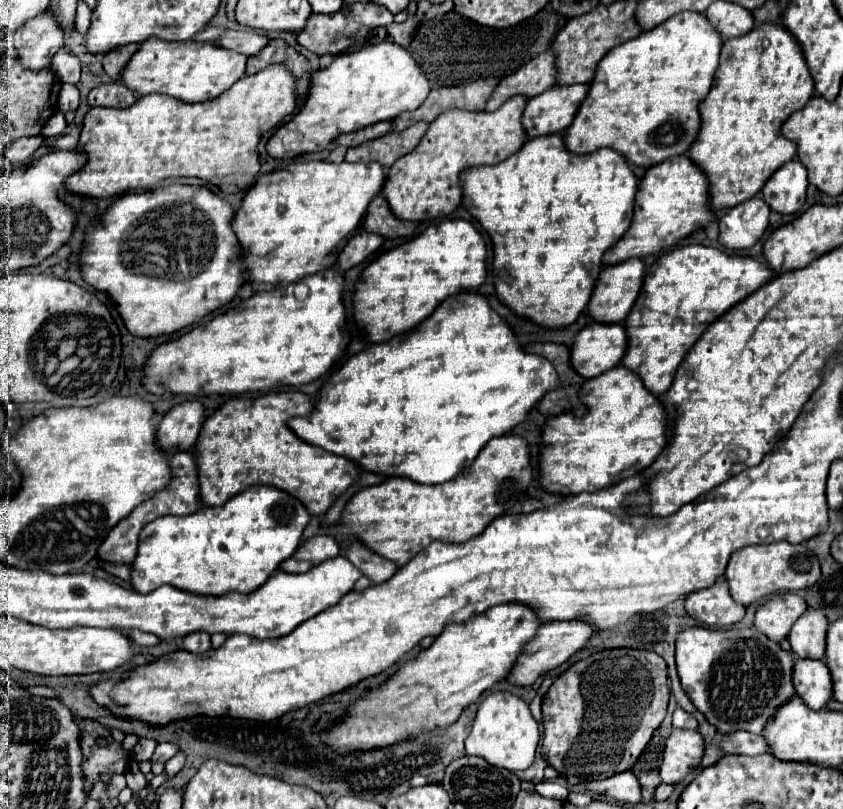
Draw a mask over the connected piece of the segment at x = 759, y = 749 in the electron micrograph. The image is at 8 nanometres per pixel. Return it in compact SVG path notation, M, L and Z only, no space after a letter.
M737 731L733 735L723 737L721 749L725 753L735 753L735 755L763 755L769 753L769 743L763 739L763 735Z

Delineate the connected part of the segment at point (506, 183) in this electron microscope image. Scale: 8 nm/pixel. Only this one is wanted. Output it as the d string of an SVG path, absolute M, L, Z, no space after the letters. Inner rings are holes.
M551 133L551 135L529 139L515 155L511 155L509 159L505 159L497 165L479 165L479 167L471 167L471 169L463 171L461 183L463 183L463 203L465 203L467 211L473 217L477 217L477 221L483 225L483 229L489 233L489 237L493 241L493 281L495 281L495 289L497 289L499 299L507 307L511 307L515 313L529 317L537 325L543 325L543 327L567 327L567 325L571 325L581 315L581 311L587 307L587 303L591 299L595 281L601 273L603 253L607 249L611 249L625 235L627 227L631 225L631 215L633 215L633 205L635 205L639 181L633 175L627 159L609 147L597 149L597 151L587 153L587 155L575 155L565 147L561 133Z

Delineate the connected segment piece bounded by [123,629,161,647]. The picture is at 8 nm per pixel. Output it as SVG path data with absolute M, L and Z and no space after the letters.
M125 629L123 631L127 637L131 637L137 645L145 645L145 647L153 647L153 645L159 645L161 643L161 639L159 637L155 637L155 635L151 635L151 633L141 633L141 631L129 631L129 629Z

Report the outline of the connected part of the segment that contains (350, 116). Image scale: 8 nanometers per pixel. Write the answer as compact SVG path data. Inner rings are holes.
M379 41L359 51L347 51L311 79L309 99L303 109L285 125L281 125L267 143L271 157L297 157L303 153L323 151L337 135L351 133L379 121L391 121L405 111L415 111L431 91L431 81L417 65L409 49Z

